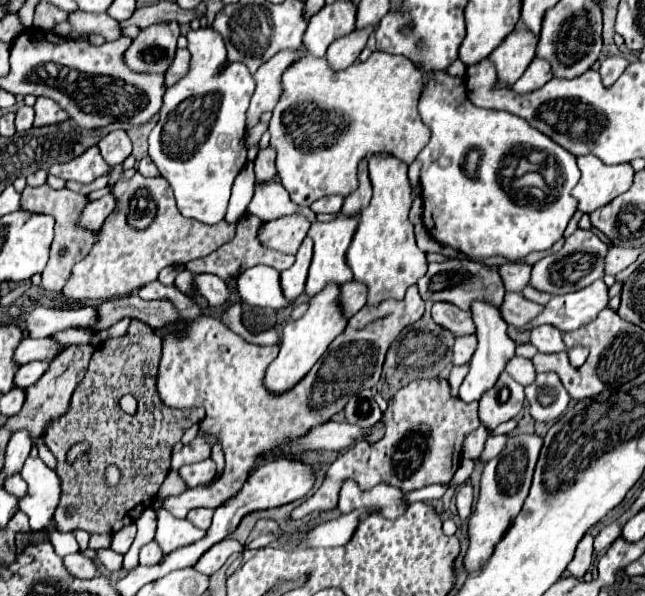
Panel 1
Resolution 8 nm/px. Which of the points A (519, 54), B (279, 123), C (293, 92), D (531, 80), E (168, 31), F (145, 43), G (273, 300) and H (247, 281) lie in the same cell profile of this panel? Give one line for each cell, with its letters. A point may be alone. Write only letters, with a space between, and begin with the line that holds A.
A
B C
D
E F
G H

